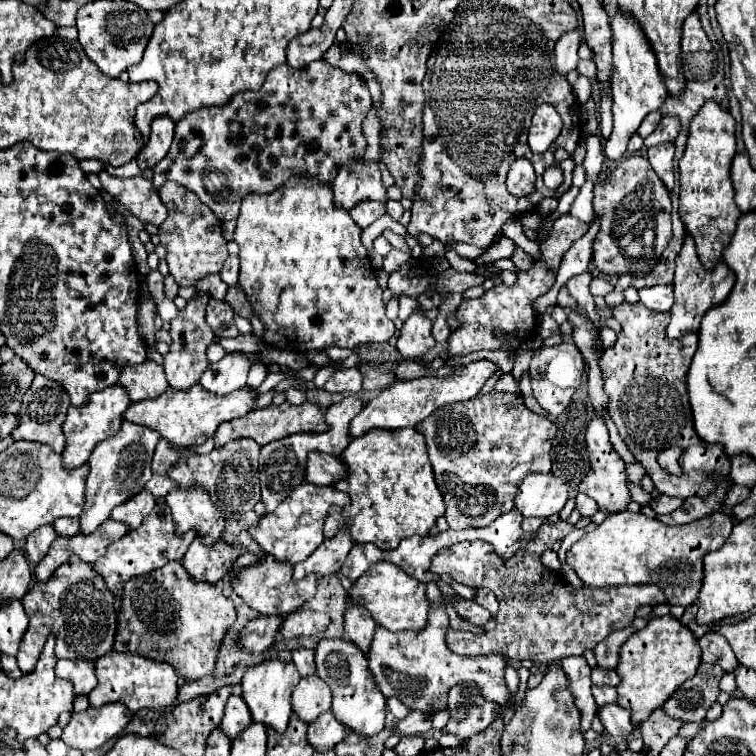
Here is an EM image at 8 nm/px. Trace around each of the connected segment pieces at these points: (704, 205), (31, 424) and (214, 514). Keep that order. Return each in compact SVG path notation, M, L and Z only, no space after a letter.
M705 101L701 111L691 121L687 147L679 161L679 175L681 175L679 215L687 231L695 239L699 261L707 269L719 263L723 247L729 243L737 219L741 215L741 211L733 201L735 191L729 177L733 157L735 157L735 119L719 103Z
M35 377L21 403L21 411L17 415L19 425L11 433L13 441L37 441L37 443L45 443L45 445L53 447L53 451L61 453L65 447L65 435L63 435L61 427L67 417L69 405L71 403L69 403L69 395L65 393L65 389L61 389L57 383L51 383L43 377Z
M203 487L175 489L165 497L165 501L173 511L177 535L185 535L187 531L195 529L201 537L201 543L207 547L213 547L223 539L225 521L219 515L217 507L213 507Z

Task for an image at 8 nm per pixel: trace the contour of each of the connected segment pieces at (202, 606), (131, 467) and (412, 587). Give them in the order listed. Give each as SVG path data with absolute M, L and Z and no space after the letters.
M169 561L151 577L159 587L125 587L113 649L169 663L185 681L211 675L223 637L235 623L233 603L215 585L195 583L179 561Z
M123 423L115 437L105 439L93 449L93 455L89 457L89 475L85 485L85 509L79 515L83 535L93 533L103 521L107 521L113 507L125 503L145 489L145 483L151 479L151 457L157 441L157 431L135 423Z
M373 563L373 567L369 567L369 571L365 571L365 575L361 575L361 579L351 585L349 597L353 603L365 607L379 627L385 627L389 631L421 631L427 625L429 601L425 597L425 585L419 583L415 577L409 577L393 563Z

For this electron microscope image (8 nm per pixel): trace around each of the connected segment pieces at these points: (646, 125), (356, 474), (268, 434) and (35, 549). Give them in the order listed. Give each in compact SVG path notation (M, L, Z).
M659 111L649 113L649 115L643 119L643 123L641 123L641 127L637 129L637 133L645 139L647 135L651 135L651 133L655 131L655 127L659 125L659 121L661 121L661 113L659 113Z
M373 429L373 431L367 431L365 435L361 435L359 439L353 439L349 443L349 447L341 453L341 459L347 463L349 473L335 487L349 493L351 505L341 509L341 517L339 517L339 507L333 507L329 511L329 517L325 521L325 537L327 539L337 535L341 529L347 529L353 543L373 543L383 551L391 551L405 537L429 535L429 529L445 513L443 497L441 497L441 491L437 489L437 483L435 483L435 477L431 471L431 463L427 457L427 447L425 447L423 435L419 431L415 431L415 429L397 429L397 431Z
M305 401L303 405L299 407L293 407L289 403L283 403L279 407L265 407L265 409L253 409L249 411L249 415L245 417L239 417L239 419L233 419L233 421L227 421L227 423L221 423L219 429L215 431L215 447L223 447L227 441L233 441L233 439L243 439L243 437L249 437L249 439L255 439L259 445L267 445L271 441L277 441L277 439L283 439L283 437L289 437L293 433L321 433L325 431L327 425L323 421L323 411L317 403L311 403L311 401Z
M45 525L45 527L39 527L37 531L33 531L33 533L25 539L27 559L29 559L31 563L39 563L39 561L45 557L49 545L51 545L55 539L57 539L57 533L55 533L53 525Z

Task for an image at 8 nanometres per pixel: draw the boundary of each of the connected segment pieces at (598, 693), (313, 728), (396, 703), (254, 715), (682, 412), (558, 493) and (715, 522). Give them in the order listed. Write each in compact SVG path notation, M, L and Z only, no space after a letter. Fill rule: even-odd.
M593 685L591 687L591 691L593 691L593 697L595 697L595 703L601 707L601 705L605 705L605 703L615 703L617 699L617 691L615 691L615 687L599 687L599 685Z
M329 711L319 715L307 727L309 745L315 751L329 751L329 749L333 749L337 743L341 743L341 739L345 739L345 735L347 735L347 729L341 727L341 723L337 723L333 713L329 713Z
M387 699L387 709L393 713L393 717L399 721L399 719L405 719L409 715L409 709L399 701L399 699Z
M267 659L255 667L251 667L245 673L245 679L241 683L243 689L243 701L247 703L251 711L251 719L257 723L263 723L277 733L285 733L289 717L291 717L291 693L299 683L299 673L293 663L283 663L279 659Z
M623 301L621 305L613 307L613 317L621 323L621 331L617 333L617 341L605 349L603 357L601 357L601 369L603 369L603 379L605 379L605 393L609 395L609 415L613 419L613 423L619 429L621 439L627 443L629 451L639 459L639 463L645 467L647 475L653 479L655 487L671 497L693 497L693 495L707 495L709 491L713 491L713 487L717 487L717 479L721 477L713 477L713 475L729 475L731 463L729 457L723 453L721 445L709 445L711 447L711 465L715 471L721 473L707 473L705 479L689 479L689 477L675 477L669 475L665 469L659 467L657 463L657 455L659 451L677 445L681 449L687 449L693 443L701 443L701 439L697 437L695 429L693 429L693 415L691 415L691 407L689 407L689 397L687 397L687 369L691 365L691 359L695 355L697 349L697 333L685 333L681 339L669 339L665 335L665 329L669 325L671 313L657 313L657 311L649 311L643 303L627 303Z
M531 473L523 479L517 491L515 507L523 517L549 517L559 513L567 499L567 485L559 477L551 473Z
M615 513L609 515L599 527L585 533L567 551L567 563L587 587L619 587L619 585L643 585L653 583L665 595L669 605L691 605L701 589L703 581L703 557L721 543L733 529L731 517L713 513L707 519L693 521L689 525L663 525L643 513Z

